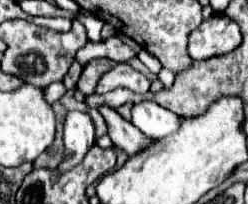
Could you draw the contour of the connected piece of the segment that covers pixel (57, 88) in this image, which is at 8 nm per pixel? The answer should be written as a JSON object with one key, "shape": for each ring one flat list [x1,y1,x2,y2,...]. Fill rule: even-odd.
{"shape":[[63,82,51,83,44,89,45,100,49,104,53,104,54,102,58,101,66,93,66,91,67,89]]}

